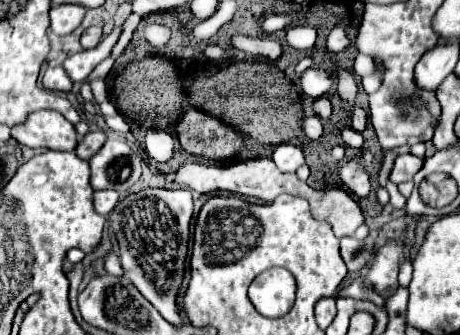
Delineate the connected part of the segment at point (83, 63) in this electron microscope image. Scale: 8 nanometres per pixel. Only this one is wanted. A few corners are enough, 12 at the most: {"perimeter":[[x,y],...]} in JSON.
{"perimeter":[[114,28],[94,50],[72,54],[64,70],[84,82],[110,54],[122,28]]}

